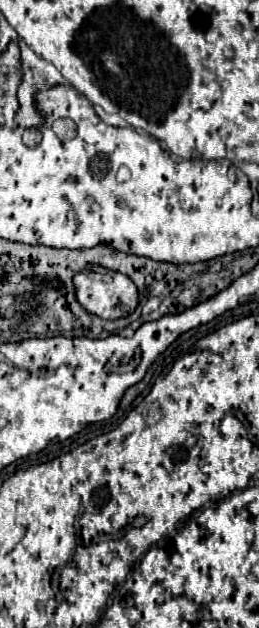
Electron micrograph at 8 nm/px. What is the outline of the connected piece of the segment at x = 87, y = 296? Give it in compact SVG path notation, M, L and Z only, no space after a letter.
M83 267L75 275L75 295L89 313L101 319L119 319L137 307L135 283L107 267Z

